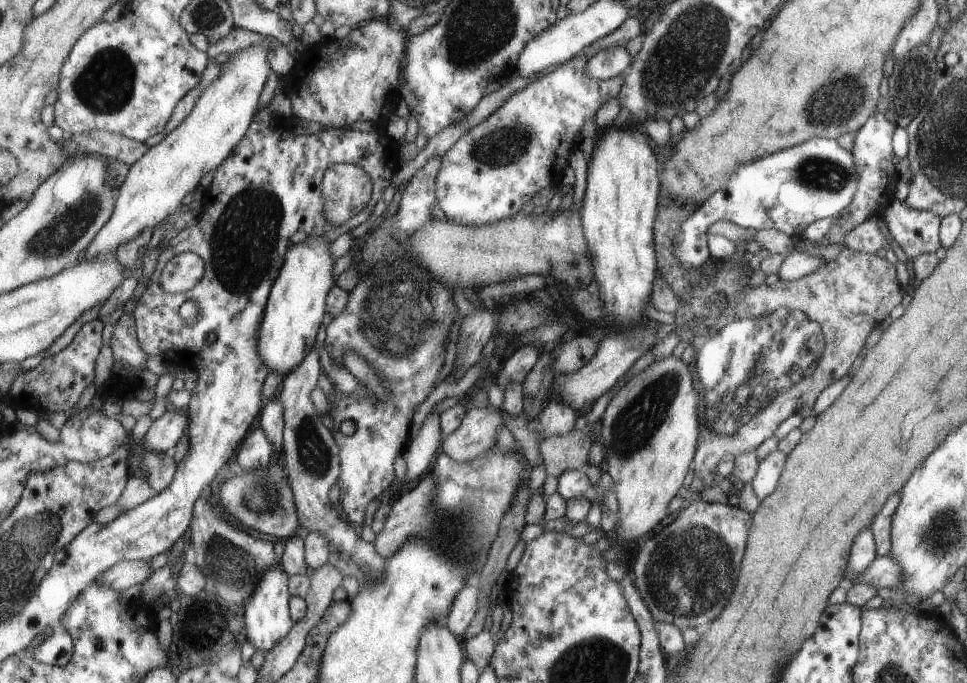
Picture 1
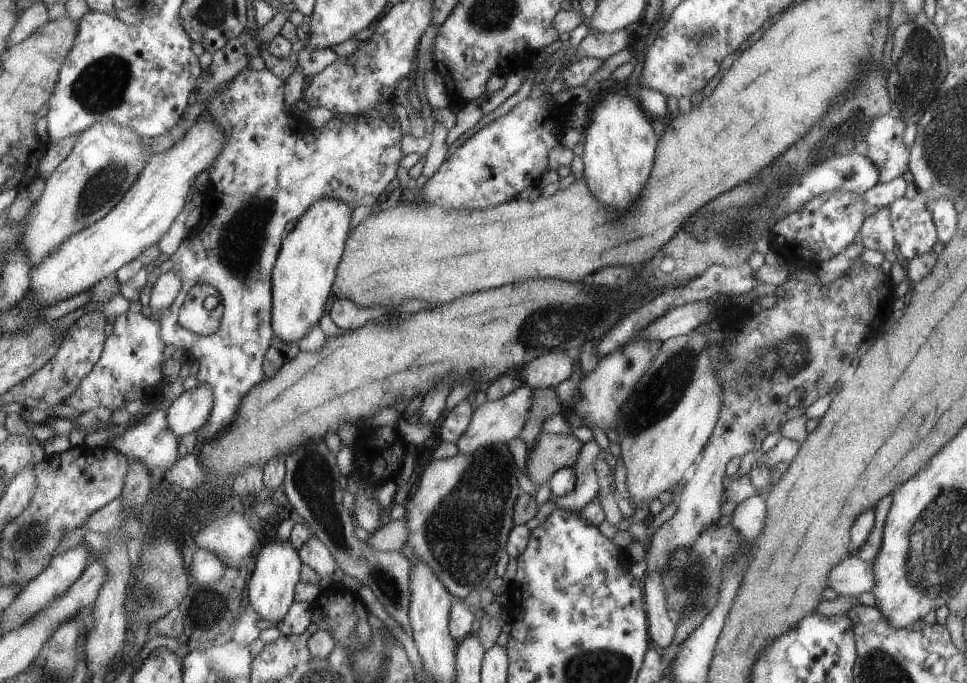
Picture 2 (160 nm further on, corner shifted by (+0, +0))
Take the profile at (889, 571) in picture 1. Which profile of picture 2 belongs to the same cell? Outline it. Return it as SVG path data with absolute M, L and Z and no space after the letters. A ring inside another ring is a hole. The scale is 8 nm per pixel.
M847 556L843 562L839 562L839 566L835 566L835 570L831 570L831 582L827 582L827 586L839 596L857 597L869 591L873 583L871 562Z

